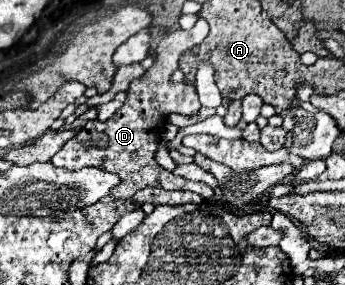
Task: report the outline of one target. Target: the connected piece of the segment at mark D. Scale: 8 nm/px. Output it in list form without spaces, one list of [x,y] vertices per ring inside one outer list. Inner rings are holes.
[[[199,18],[193,30],[175,30],[167,38],[163,38],[155,50],[155,64],[141,78],[131,82],[123,106],[107,122],[99,122],[99,120],[87,122],[85,128],[51,158],[51,162],[67,170],[97,166],[101,170],[119,174],[123,182],[121,186],[117,186],[117,190],[113,190],[111,194],[113,198],[131,198],[137,190],[143,190],[147,186],[159,186],[165,190],[189,190],[199,194],[205,200],[213,200],[215,196],[213,188],[207,186],[205,182],[191,182],[173,176],[169,170],[161,168],[155,162],[155,150],[163,138],[167,116],[173,112],[191,116],[197,114],[201,108],[195,86],[171,82],[171,74],[177,70],[179,56],[185,50],[201,44],[207,38],[207,34],[209,34],[209,24],[203,18]]]

